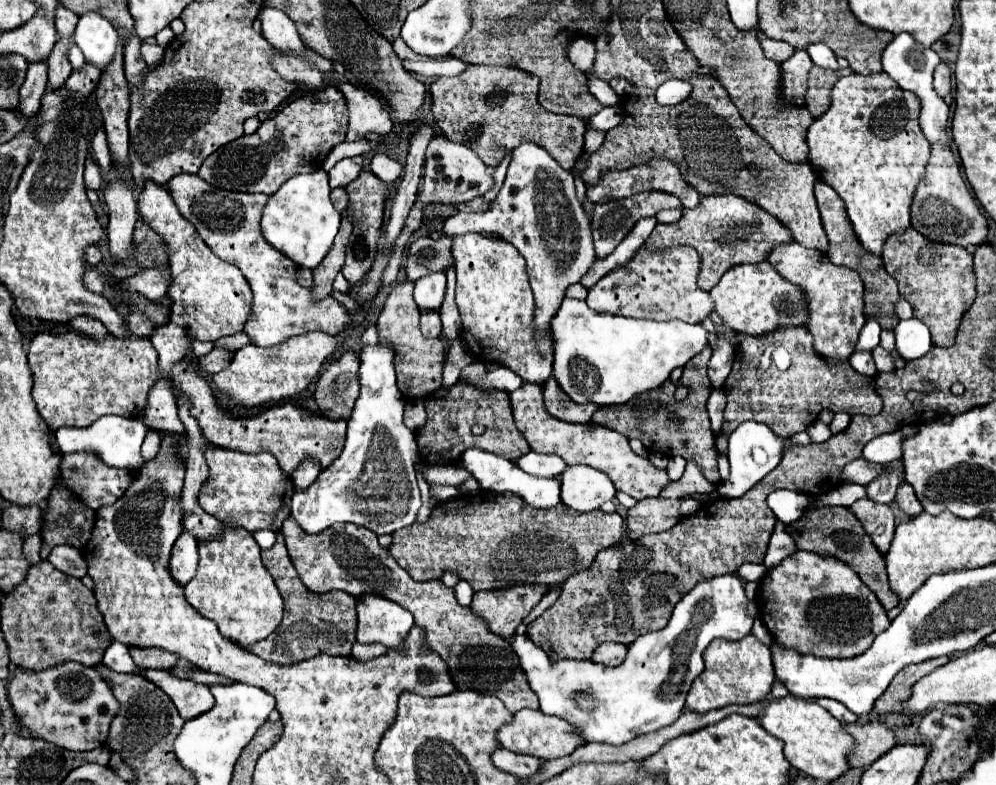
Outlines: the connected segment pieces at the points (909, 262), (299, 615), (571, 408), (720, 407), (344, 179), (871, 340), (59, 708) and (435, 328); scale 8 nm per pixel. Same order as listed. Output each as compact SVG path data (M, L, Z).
M908 227L900 235L890 235L882 249L886 271L898 281L900 295L912 305L914 317L930 327L932 343L936 347L950 347L962 315L976 299L976 275L972 255L958 245L944 245L924 239L918 231Z
M276 533L276 537L278 537L276 545L268 551L262 551L262 563L276 581L276 587L284 599L284 619L272 635L268 635L264 641L250 645L246 651L252 651L254 655L258 655L268 663L282 663L282 665L306 661L320 653L350 655L352 645L356 641L356 597L344 591L330 591L324 595L308 591L288 557L284 535Z
M550 377L544 383L544 403L552 417L566 423L590 423L592 413L598 409L594 403L584 403L584 405L572 403L568 395L558 387L554 377Z
M712 389L710 397L708 397L708 415L710 415L710 423L712 423L712 431L718 435L720 427L724 423L724 411L726 407L726 395L722 389Z
M358 155L358 157L350 157L350 159L342 159L338 161L332 171L328 173L330 175L330 187L346 187L348 183L352 183L360 171L362 171L362 165L364 165L364 157Z
M868 319L858 335L858 343L856 343L856 351L872 351L878 347L880 341L880 325L874 319Z
M66 661L66 663L60 663L58 667L50 667L40 673L16 671L16 675L10 679L10 685L8 685L8 699L10 699L14 713L18 715L20 723L28 731L32 731L40 739L54 743L68 751L92 751L92 749L98 749L100 745L104 745L108 731L110 731L110 723L112 723L116 711L120 711L118 709L120 703L112 695L112 685L100 675L100 671L96 671L94 667L76 663L76 661Z
M428 311L420 317L420 331L424 337L440 337L442 333L442 323L440 323L440 315L434 311Z

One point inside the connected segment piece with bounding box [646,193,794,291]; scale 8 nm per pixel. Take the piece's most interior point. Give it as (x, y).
(726, 230)

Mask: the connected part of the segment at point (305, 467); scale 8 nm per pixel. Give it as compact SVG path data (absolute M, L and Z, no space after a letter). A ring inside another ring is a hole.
M302 459L300 467L296 467L296 471L292 473L294 487L298 491L306 489L308 485L312 485L316 481L318 473L320 473L320 463L316 463L316 459Z

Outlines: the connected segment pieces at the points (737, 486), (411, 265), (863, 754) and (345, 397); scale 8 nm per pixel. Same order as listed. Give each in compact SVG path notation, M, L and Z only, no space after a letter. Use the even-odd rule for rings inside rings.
M746 421L741 423L728 439L728 461L730 461L730 477L718 485L718 493L722 497L742 497L748 489L752 489L756 483L760 483L772 469L778 467L782 461L784 447L788 443L794 445L808 445L810 437L808 433L796 433L792 437L776 437L776 433L766 427L764 423Z
M418 237L408 249L406 275L410 281L418 281L436 271L446 271L454 267L452 259L452 237L442 237L434 241L432 237Z
M850 723L846 725L846 731L856 741L856 753L852 755L852 767L870 767L874 759L880 759L884 753L888 753L892 747L896 747L896 735L894 731L880 723Z
M344 353L340 361L330 363L330 367L320 375L314 391L318 411L330 419L348 419L358 399L358 355Z

